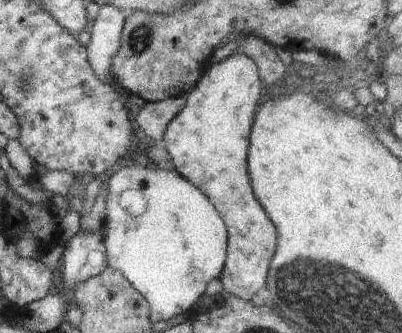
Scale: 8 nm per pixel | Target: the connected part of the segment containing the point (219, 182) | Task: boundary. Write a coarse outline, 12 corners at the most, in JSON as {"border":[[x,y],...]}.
{"border":[[211,62],[164,133],[226,226],[219,277],[266,289],[276,227],[254,197],[258,67]]}

